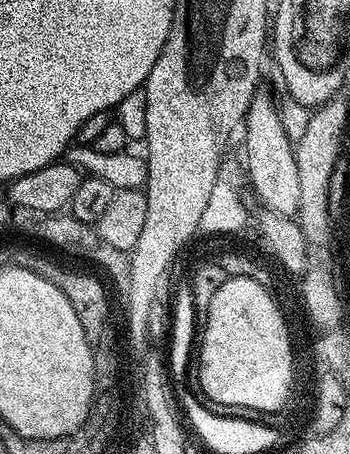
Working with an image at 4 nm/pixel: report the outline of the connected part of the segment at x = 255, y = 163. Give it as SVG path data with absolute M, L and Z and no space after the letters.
M257 90L256 96L250 101L250 109L244 118L246 123L246 141L242 148L243 156L247 164L247 182L256 190L256 195L265 204L267 210L275 215L295 216L298 205L302 201L302 188L298 182L298 161L296 160L296 149L293 140L288 140L288 131L284 128L284 119L276 108L276 103L264 92Z

